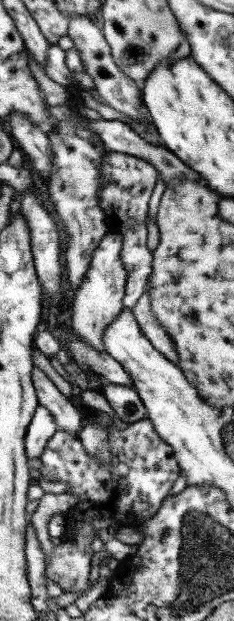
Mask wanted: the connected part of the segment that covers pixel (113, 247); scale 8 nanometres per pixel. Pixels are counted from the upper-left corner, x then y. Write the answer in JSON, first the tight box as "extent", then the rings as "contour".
{"extent":[69,228,126,352],"contour":[[[106,228],[105,234],[100,238],[95,250],[92,252],[88,271],[83,277],[80,287],[74,291],[72,307],[70,307],[69,328],[73,335],[92,349],[105,352],[103,334],[107,327],[118,318],[124,295],[126,271],[122,267],[119,251],[122,245],[122,236],[111,228]]]}

